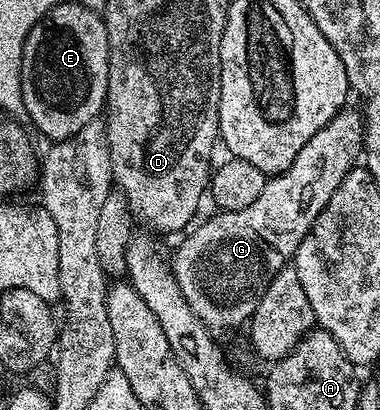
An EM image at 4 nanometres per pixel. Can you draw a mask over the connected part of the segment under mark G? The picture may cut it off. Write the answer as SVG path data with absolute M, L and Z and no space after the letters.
M343 109L334 115L332 121L328 121L328 125L320 129L320 133L316 133L316 137L312 137L312 141L308 141L300 153L296 153L296 161L292 161L289 169L269 176L264 185L264 193L260 193L252 205L235 211L219 210L214 213L218 215L204 220L202 224L199 222L185 236L187 239L178 248L173 248L170 268L176 277L176 285L180 285L184 301L188 301L192 313L196 313L204 326L211 329L245 328L249 324L256 313L256 305L274 274L293 260L300 241L304 241L316 217L320 217L324 205L328 205L332 193L336 193L340 181L344 181L346 174L354 170L363 154L363 112L350 110Z

